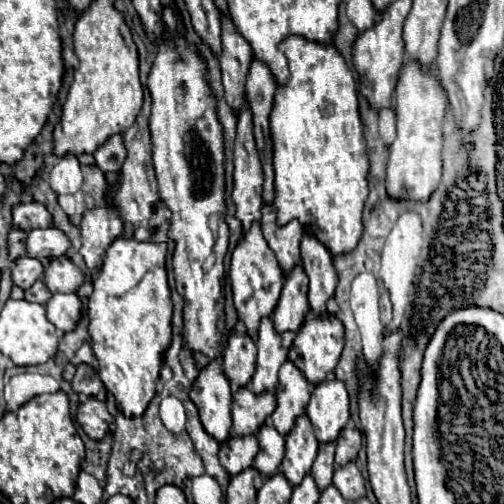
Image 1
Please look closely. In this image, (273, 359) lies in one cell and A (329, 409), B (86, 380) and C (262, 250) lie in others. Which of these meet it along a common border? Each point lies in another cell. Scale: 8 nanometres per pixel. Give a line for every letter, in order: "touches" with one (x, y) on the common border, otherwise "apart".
A: apart
B: apart
C: touches (259, 324)

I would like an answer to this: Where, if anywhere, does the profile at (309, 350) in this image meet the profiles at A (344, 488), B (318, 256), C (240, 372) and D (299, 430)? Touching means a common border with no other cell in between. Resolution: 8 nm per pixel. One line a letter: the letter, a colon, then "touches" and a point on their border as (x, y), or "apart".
A: apart
B: touches (318, 315)
C: apart
D: apart

